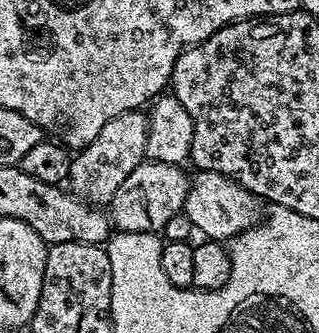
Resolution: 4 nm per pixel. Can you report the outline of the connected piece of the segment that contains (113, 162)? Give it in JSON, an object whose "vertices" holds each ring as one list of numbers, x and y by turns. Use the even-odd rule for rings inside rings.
{"vertices":[[132,111,117,115,117,119,109,119,97,139,78,150,71,158,70,192,84,201,100,207,106,206,117,195,117,187,133,175,133,171,147,157,147,113]]}

